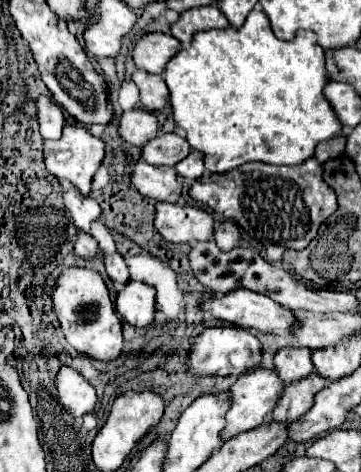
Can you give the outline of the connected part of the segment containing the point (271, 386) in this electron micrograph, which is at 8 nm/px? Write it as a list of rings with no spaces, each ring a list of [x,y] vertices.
[[[254,368],[246,374],[242,374],[236,384],[230,388],[230,394],[232,394],[232,406],[226,414],[226,428],[222,432],[222,438],[228,440],[240,432],[246,432],[246,430],[252,430],[260,424],[266,424],[272,420],[272,412],[278,404],[278,396],[282,394],[284,390],[284,384],[278,380],[278,372],[274,370],[268,370],[268,368]]]

